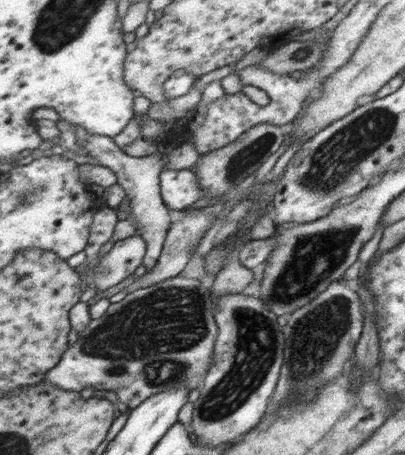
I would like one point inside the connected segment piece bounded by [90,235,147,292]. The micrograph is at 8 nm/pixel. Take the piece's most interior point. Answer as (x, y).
(115, 266)

